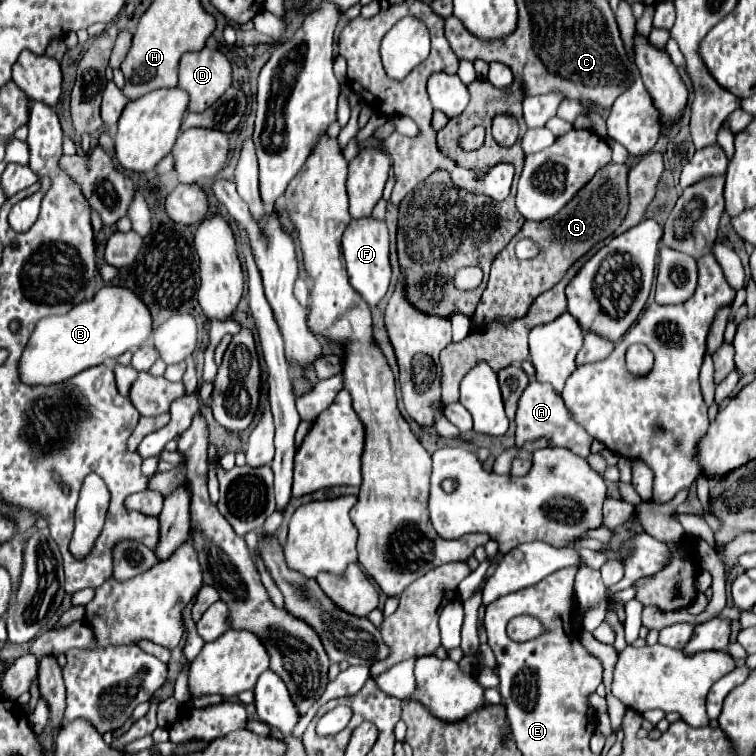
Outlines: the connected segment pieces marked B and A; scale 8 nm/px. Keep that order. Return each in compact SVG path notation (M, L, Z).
M106 286L106 288L98 290L92 300L84 300L84 302L76 304L68 314L42 318L36 324L36 328L20 356L18 374L20 374L20 380L28 386L60 384L64 380L70 380L72 376L76 376L78 372L82 372L86 368L102 364L108 358L116 358L116 356L124 354L126 350L140 348L150 338L150 334L152 334L152 316L150 316L150 310L146 308L146 304L128 288Z
M530 382L528 388L524 390L520 404L518 404L518 412L516 412L516 448L522 448L526 442L534 442L546 438L550 446L560 446L560 448L568 448L570 452L586 458L590 454L590 444L592 444L592 436L580 428L580 424L576 424L572 420L572 414L568 412L562 396L550 386L550 384L542 384L542 382Z

